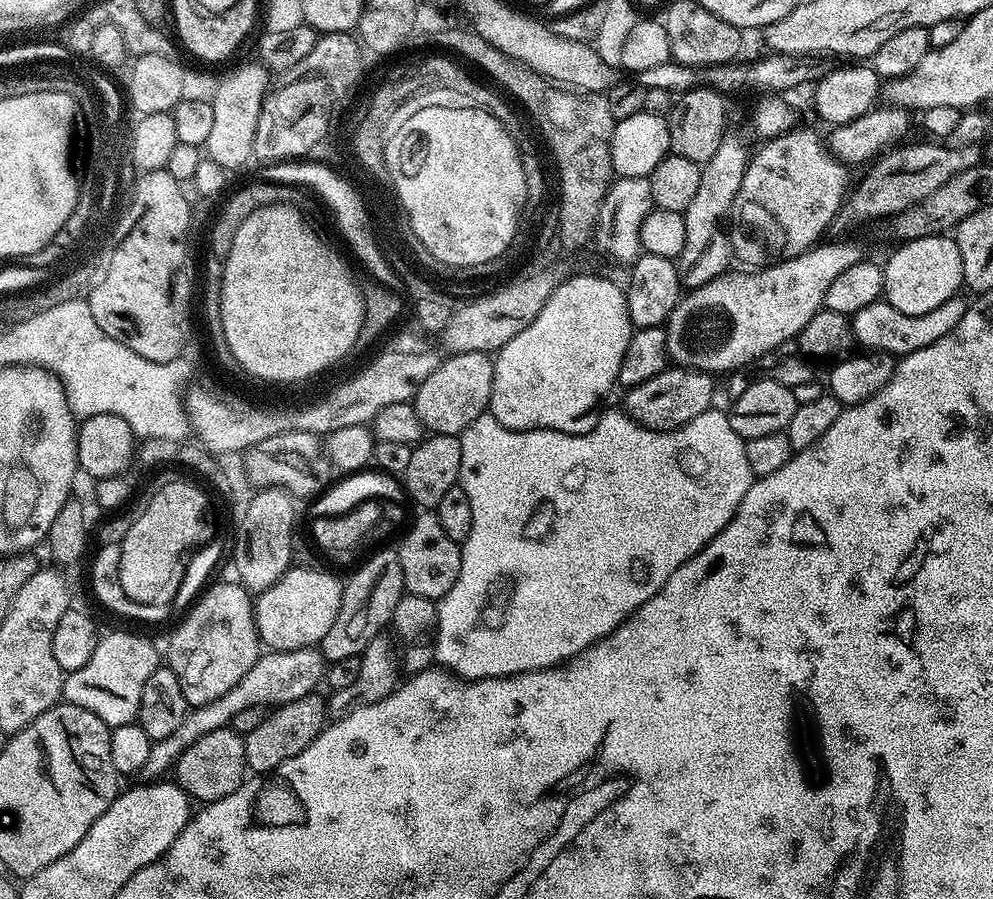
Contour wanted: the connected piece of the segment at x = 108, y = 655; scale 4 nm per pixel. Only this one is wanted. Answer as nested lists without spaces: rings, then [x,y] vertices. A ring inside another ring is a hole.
[[[132,632],[101,635],[94,654],[90,654],[90,662],[65,675],[63,699],[90,710],[90,714],[98,714],[98,718],[110,726],[133,723],[142,698],[142,686],[146,686],[146,678],[161,664],[161,653],[159,656],[155,646],[144,636],[135,636]]]

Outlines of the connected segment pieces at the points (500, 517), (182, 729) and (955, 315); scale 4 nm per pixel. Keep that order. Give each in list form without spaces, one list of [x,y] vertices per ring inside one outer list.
[[[620,410],[608,413],[605,411],[601,415],[600,421],[586,434],[566,434],[565,432],[546,430],[545,428],[530,430],[529,432],[512,432],[509,428],[503,428],[491,414],[474,418],[474,422],[470,422],[470,426],[466,426],[466,430],[459,435],[460,445],[462,446],[462,466],[460,467],[460,479],[458,481],[458,487],[466,490],[466,498],[470,498],[470,510],[474,514],[474,522],[470,526],[470,534],[464,540],[460,550],[462,566],[458,570],[458,582],[454,582],[454,586],[450,586],[450,590],[438,604],[435,663],[457,676],[464,677],[465,680],[484,680],[485,678],[494,678],[495,676],[513,676],[519,672],[533,672],[543,668],[552,668],[556,664],[564,663],[572,656],[577,656],[578,653],[586,650],[594,642],[598,642],[603,636],[609,636],[619,624],[623,624],[629,616],[635,614],[636,609],[642,607],[650,598],[654,598],[654,594],[658,594],[658,590],[662,590],[662,586],[670,578],[670,574],[674,574],[674,570],[678,570],[678,566],[682,566],[690,557],[697,556],[736,517],[738,506],[742,502],[742,498],[746,498],[746,490],[750,490],[754,479],[750,470],[750,462],[746,462],[746,441],[739,437],[734,432],[733,427],[730,426],[728,412],[724,410],[722,412],[716,411],[709,410],[698,414],[698,418],[686,422],[681,428],[675,428],[672,432],[655,432],[649,428],[643,428]]]
[[[315,647],[303,648],[302,650],[292,651],[265,651],[261,653],[258,662],[254,664],[242,676],[234,686],[230,686],[230,690],[226,690],[226,694],[222,694],[222,698],[214,698],[214,702],[206,702],[202,706],[192,708],[186,714],[186,718],[182,722],[182,726],[178,726],[178,730],[174,730],[174,734],[153,743],[150,750],[150,758],[146,758],[146,766],[142,766],[142,770],[138,773],[139,779],[144,782],[156,782],[161,778],[163,772],[171,773],[175,762],[179,756],[190,746],[194,746],[194,742],[198,742],[198,738],[202,738],[202,734],[210,734],[219,728],[227,728],[232,723],[234,714],[239,714],[241,710],[252,708],[272,708],[278,704],[292,702],[297,698],[305,697],[306,694],[315,691],[318,682],[323,681],[326,672],[326,661]]]
[[[963,295],[951,296],[942,306],[929,310],[927,314],[902,314],[902,310],[894,310],[888,301],[881,298],[870,306],[862,306],[856,315],[851,317],[852,332],[856,335],[859,347],[873,352],[888,352],[891,356],[903,358],[914,350],[922,350],[922,346],[930,346],[930,342],[938,342],[938,338],[946,338],[958,322],[966,314],[969,301],[963,300]]]

